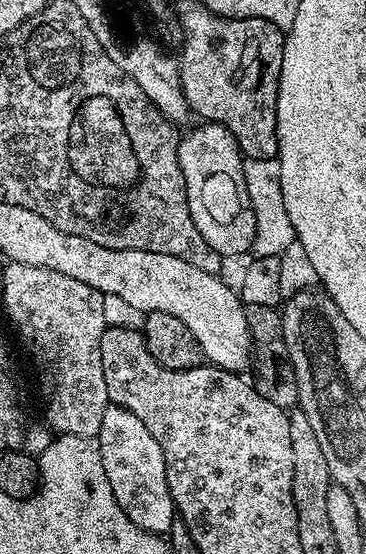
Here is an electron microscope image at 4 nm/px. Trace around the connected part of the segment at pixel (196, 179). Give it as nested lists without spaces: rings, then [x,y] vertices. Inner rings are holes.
[[[205,121],[200,125],[202,127],[180,136],[177,144],[179,169],[183,173],[187,197],[192,201],[189,208],[195,229],[199,229],[209,247],[225,257],[229,247],[237,247],[241,243],[240,237],[233,232],[237,223],[249,225],[253,221],[253,213],[245,198],[245,182],[241,172],[243,156],[235,137],[222,123]],[[221,199],[225,199],[225,203],[221,203]]]

